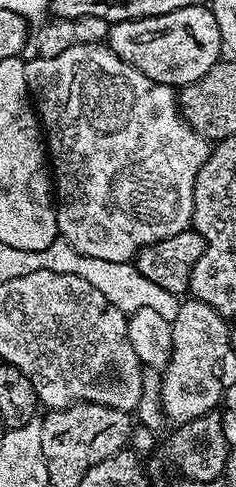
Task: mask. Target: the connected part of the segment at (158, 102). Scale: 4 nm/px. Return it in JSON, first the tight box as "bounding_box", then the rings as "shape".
{"bounding_box":[25,44,210,262],"shape":[[[78,44],[78,48],[69,48],[58,56],[42,58],[33,57],[25,61],[28,92],[35,105],[43,133],[46,135],[46,149],[50,159],[50,173],[54,183],[54,201],[56,204],[56,219],[60,229],[59,237],[69,242],[80,253],[86,256],[98,256],[98,260],[111,262],[132,262],[144,246],[150,246],[156,241],[166,240],[176,236],[183,230],[189,229],[194,212],[194,180],[206,164],[210,153],[209,139],[201,138],[192,130],[192,126],[180,113],[178,94],[175,89],[166,84],[158,84],[150,80],[150,76],[142,76],[138,68],[126,64],[106,44]]]}

